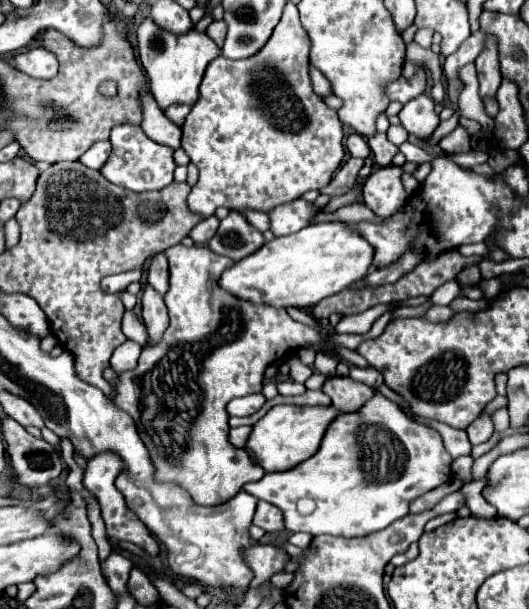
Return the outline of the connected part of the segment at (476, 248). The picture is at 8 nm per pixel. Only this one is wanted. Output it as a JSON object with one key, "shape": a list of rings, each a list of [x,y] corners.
{"shape":[[[484,242],[461,245],[458,252],[464,256],[480,255],[486,257],[488,254],[488,246]]]}

